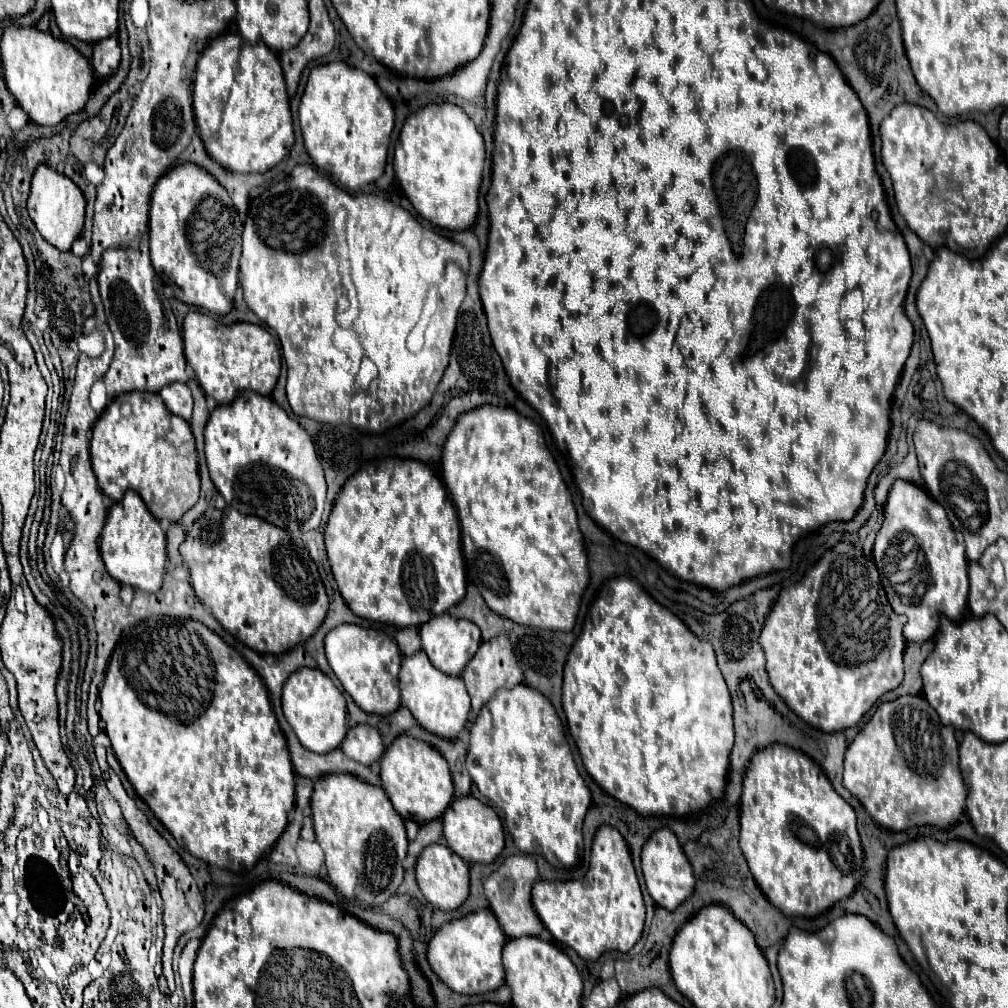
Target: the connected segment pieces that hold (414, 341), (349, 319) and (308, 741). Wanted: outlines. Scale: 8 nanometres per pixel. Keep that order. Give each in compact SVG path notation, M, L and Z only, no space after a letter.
M431 296L427 298L427 302L423 306L421 320L417 322L417 326L407 336L407 348L409 348L409 352L415 354L415 352L419 352L423 348L423 344L425 344L425 328L427 328L429 322L431 322Z
M343 274L343 284L345 284L347 292L349 292L349 310L343 312L343 314L337 314L337 322L341 326L353 326L355 318L359 316L359 300L357 300L355 288L353 288L353 284L351 284L351 280L349 280L347 274Z
M301 668L293 672L283 684L283 714L297 734L299 742L315 752L327 754L335 750L347 734L347 704L339 688L319 670L319 668Z

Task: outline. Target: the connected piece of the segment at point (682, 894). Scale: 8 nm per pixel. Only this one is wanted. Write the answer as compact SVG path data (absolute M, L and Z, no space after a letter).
M669 828L655 830L651 834L651 838L645 842L643 852L641 852L641 868L643 868L647 890L657 906L663 906L667 910L675 910L693 892L695 880L693 880L691 864L685 858L685 854L677 842L677 836Z

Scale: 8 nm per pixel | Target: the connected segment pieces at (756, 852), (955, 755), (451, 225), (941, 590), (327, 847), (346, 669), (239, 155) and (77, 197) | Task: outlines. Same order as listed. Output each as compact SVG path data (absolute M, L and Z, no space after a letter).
M771 744L751 756L739 802L741 834L739 846L749 870L767 896L787 916L817 916L839 900L847 898L863 874L863 850L857 832L855 810L835 792L825 772L807 754L785 744Z
M915 694L915 696L899 696L897 700L893 702L885 702L877 708L877 712L873 714L873 718L863 726L863 730L853 738L853 742L849 744L847 752L845 752L845 772L843 772L843 784L845 788L855 796L859 798L859 802L865 806L865 810L869 812L869 816L883 828L887 830L893 830L893 832L899 832L899 830L907 830L911 826L937 826L937 828L947 828L951 824L955 824L959 820L959 816L963 814L963 808L965 808L965 796L967 796L967 790L965 790L965 784L963 784L963 778L961 778L961 770L959 770L959 752L957 752L957 740L955 740L955 732L951 726L945 726L941 720L939 720L939 714L935 712L935 708L931 708L931 704L927 704L927 698L921 696L921 694Z
M451 102L427 104L411 114L394 146L393 168L405 196L425 220L449 230L465 230L475 222L483 162L483 136L473 120Z
M897 480L885 502L885 520L877 532L873 558L881 574L889 604L907 616L903 634L909 642L925 642L939 628L939 614L961 620L969 594L968 566L963 542L951 528L943 508L917 484Z
M327 774L313 786L311 818L333 888L347 900L383 906L403 882L403 860L409 842L403 818L395 812L385 790L351 774Z
M341 624L325 636L325 654L341 686L347 690L347 694L357 702L361 710L387 716L401 706L397 678L401 666L401 650L395 644L395 640L389 638L385 632L353 624Z
M221 34L201 52L193 82L193 112L207 154L229 172L267 172L293 146L293 118L279 58L265 44L247 44L239 34Z
M39 164L33 180L31 180L31 192L27 198L27 210L31 220L35 222L39 234L57 250L67 252L71 250L73 240L79 236L81 228L83 228L83 220L85 220L85 198L81 194L81 190L63 174L57 174L57 170L53 170L47 164Z

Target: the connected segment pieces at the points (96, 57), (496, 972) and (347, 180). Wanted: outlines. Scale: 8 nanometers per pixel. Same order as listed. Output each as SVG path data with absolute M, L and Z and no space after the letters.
M111 36L107 40L101 40L99 44L93 46L93 70L97 72L97 76L101 78L109 78L121 60L121 52L119 52L119 44L117 38Z
M489 908L471 912L457 920L445 922L431 938L427 946L427 962L433 972L459 994L483 994L499 988L505 982L501 964L501 950L505 946L505 934L499 928L497 918Z
M331 62L315 66L309 72L307 86L299 102L299 120L301 120L301 132L305 132L307 154L311 156L313 164L319 168L321 174L325 174L327 178L339 182L343 188L349 190L359 190L365 184L381 178L387 162L395 114L391 102L379 90L377 82L369 74L347 62Z

